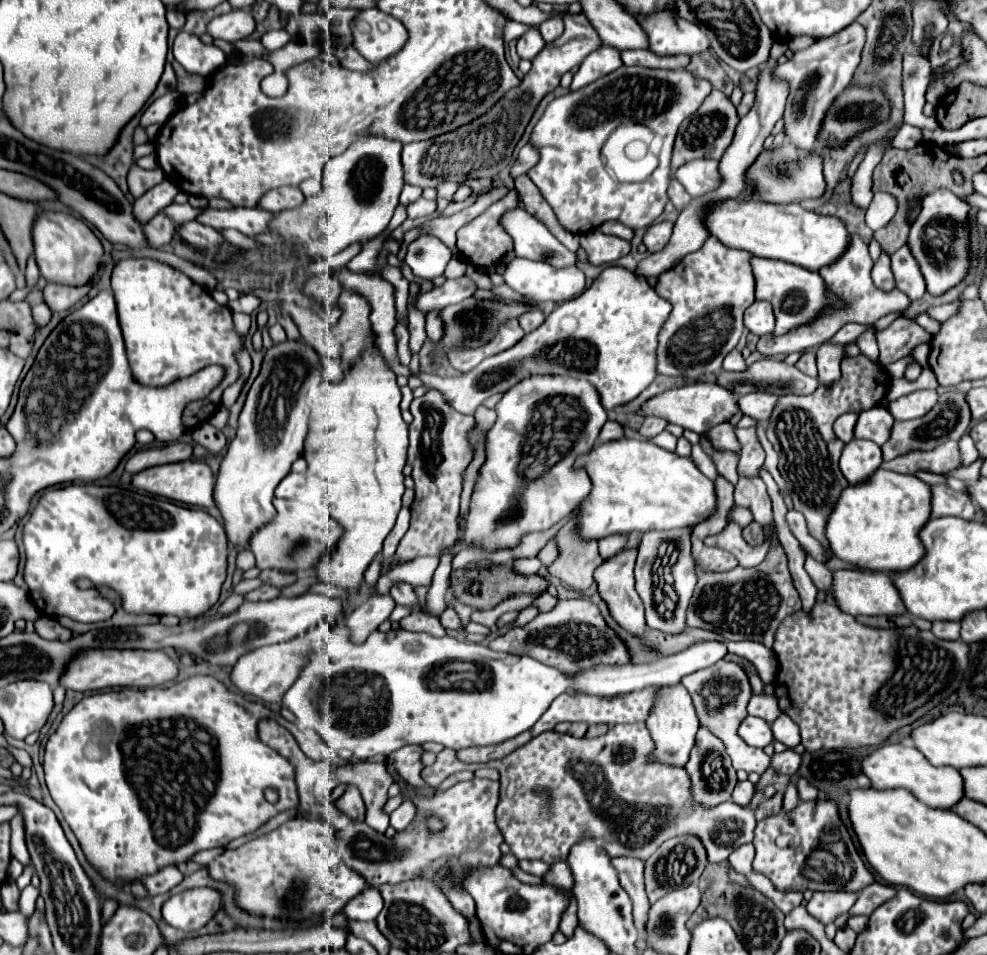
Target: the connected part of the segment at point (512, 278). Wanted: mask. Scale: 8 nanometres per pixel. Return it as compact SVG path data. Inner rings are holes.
M516 258L506 266L504 280L522 296L544 302L564 302L580 296L586 288L586 278L580 268L556 270L550 264Z

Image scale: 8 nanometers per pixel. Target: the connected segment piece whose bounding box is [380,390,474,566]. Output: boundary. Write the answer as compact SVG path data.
M428 390L422 398L414 398L410 404L410 412L414 416L410 424L408 446L408 462L412 466L414 480L412 520L410 530L400 540L396 554L388 560L380 560L382 566L390 566L394 562L408 562L418 556L440 556L444 548L450 548L458 542L462 472L472 460L472 450L466 434L472 428L474 418L456 412L436 390Z

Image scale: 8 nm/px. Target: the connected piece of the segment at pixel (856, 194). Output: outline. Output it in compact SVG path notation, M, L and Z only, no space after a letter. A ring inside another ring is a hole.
M882 144L872 146L864 160L860 162L854 178L852 178L852 190L850 190L850 202L858 208L868 208L870 200L872 200L872 170L876 168L876 164L880 162L880 156L884 154Z

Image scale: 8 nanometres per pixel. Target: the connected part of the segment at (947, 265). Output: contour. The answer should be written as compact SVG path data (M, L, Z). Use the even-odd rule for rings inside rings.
M940 188L922 200L920 220L916 220L916 224L910 228L908 244L912 244L912 254L920 264L926 288L934 296L958 284L968 272L968 210L968 204L958 200L950 190Z

